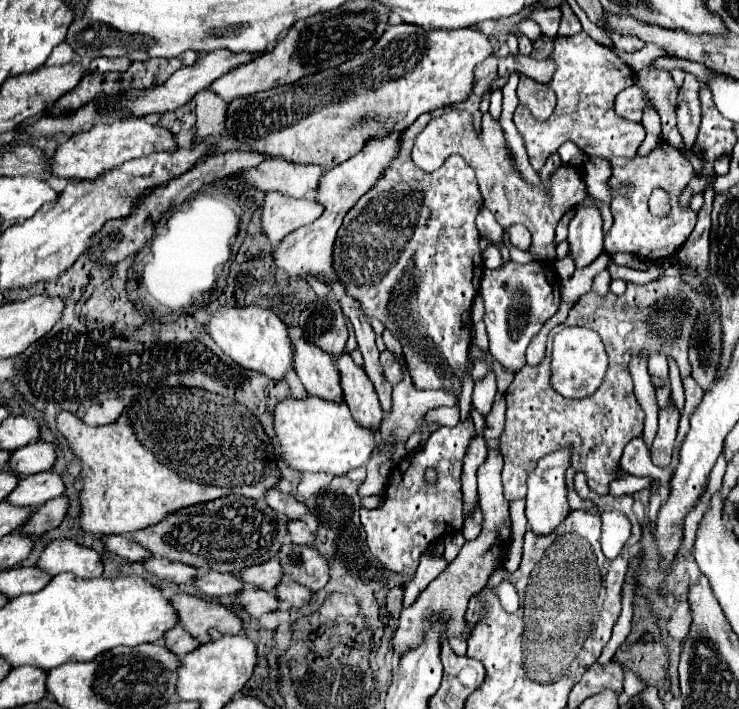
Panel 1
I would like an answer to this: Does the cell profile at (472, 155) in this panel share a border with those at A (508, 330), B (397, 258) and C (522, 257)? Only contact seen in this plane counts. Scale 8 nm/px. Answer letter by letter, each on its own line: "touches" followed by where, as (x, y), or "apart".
A: touches (544, 260)
B: touches (452, 153)
C: touches (533, 254)

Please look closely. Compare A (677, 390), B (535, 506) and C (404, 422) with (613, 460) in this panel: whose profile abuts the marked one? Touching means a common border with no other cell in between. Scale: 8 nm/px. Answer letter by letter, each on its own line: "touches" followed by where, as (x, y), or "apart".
A: touches (677, 367)
B: touches (564, 475)
C: apart

